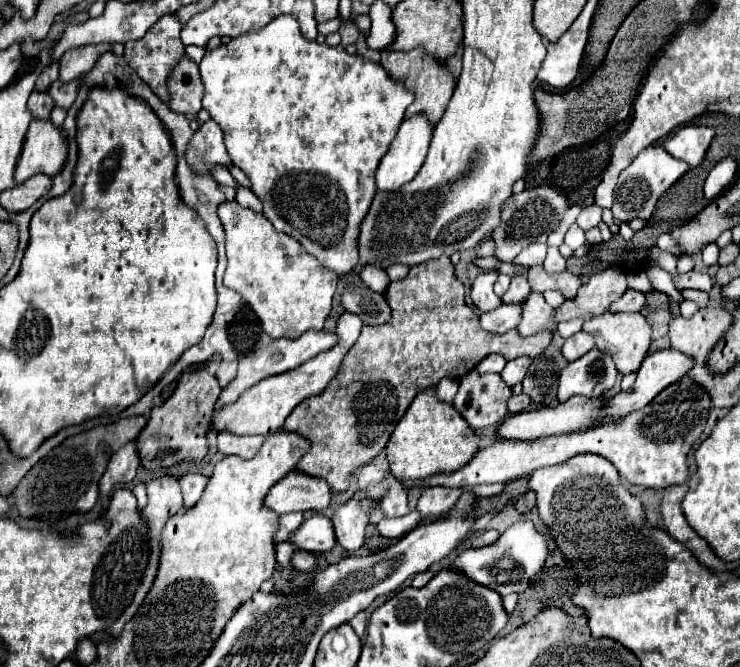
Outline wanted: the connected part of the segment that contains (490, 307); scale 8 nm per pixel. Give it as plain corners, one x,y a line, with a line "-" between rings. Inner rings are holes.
494,270
484,271
480,273
474,283
472,283
472,291
470,291
470,297
472,297
472,303
480,309
480,311
494,311
496,307
502,305
502,299
492,291
492,285
494,285
494,279
498,277
499,272

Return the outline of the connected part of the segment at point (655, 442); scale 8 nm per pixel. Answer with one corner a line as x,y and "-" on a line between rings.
688,375
666,387
658,397
654,397
642,411
634,411
624,419
604,423
600,427
568,433
568,435
552,435
534,441
500,441
496,445
484,447
462,467
462,471
454,471
454,475
434,475
434,479
422,479
422,483
404,483
404,489
414,487
460,487
472,489
480,483
506,483
510,479
518,479
522,475
530,475
538,467
562,463
574,455
594,453
608,459
618,473
636,485
644,485
650,489
666,489
672,485
680,485
688,479
688,451
694,441
702,435
706,417
710,411
710,397
698,387

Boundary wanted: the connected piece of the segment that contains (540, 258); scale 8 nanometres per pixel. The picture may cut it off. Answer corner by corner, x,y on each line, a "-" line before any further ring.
532,243
514,259
513,263
523,266
542,265
547,253
546,243

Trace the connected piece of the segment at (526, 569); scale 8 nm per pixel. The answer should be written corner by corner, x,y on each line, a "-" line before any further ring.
514,523
512,527
508,527
496,543
480,547
480,549
462,549
458,553
458,557
454,559
454,563
450,565
450,569
460,571
462,575
466,575
470,581
474,583
482,583
484,587
490,587
494,591
498,591
500,595
508,595
508,593
522,593
528,589
532,577
544,567
546,559
536,559
536,561
528,561
528,553
526,547
518,547
518,523

